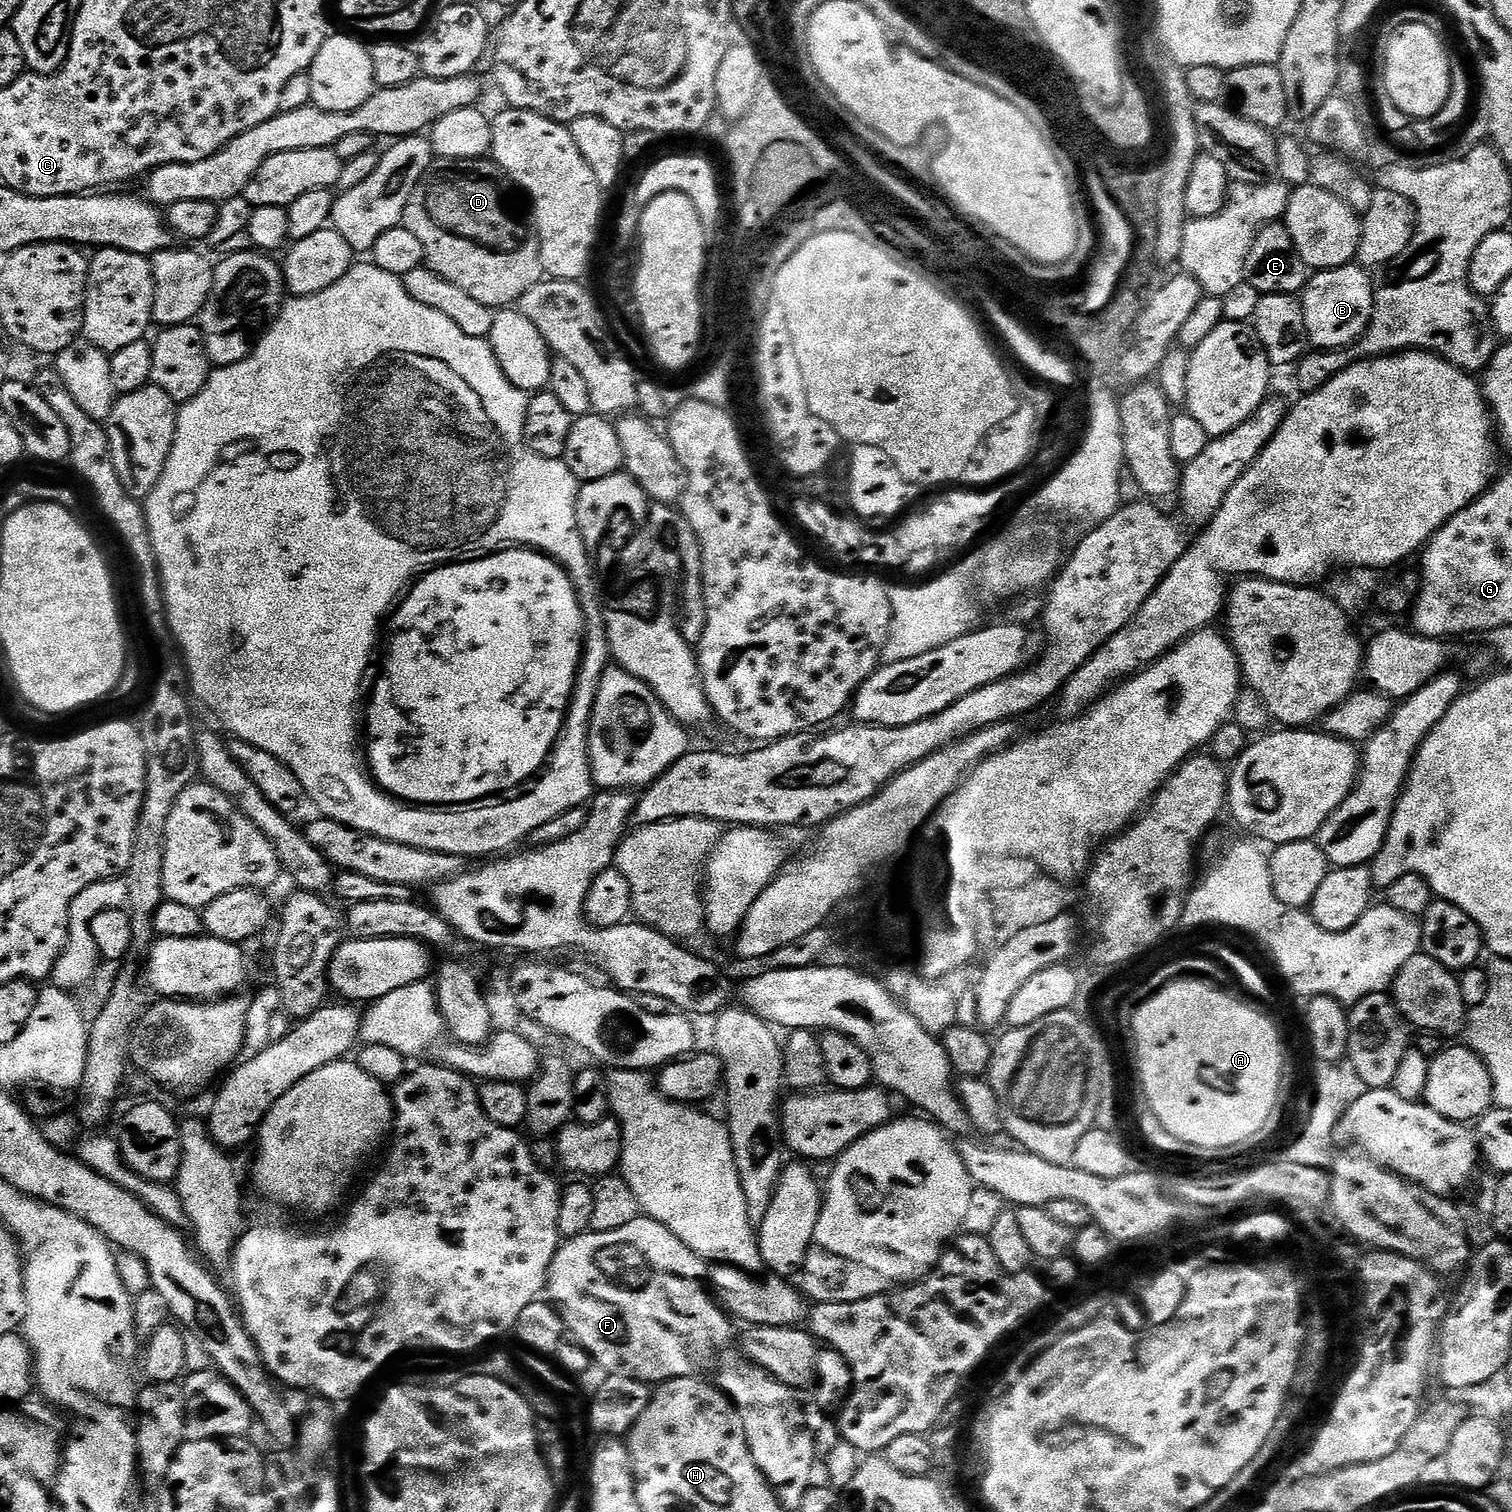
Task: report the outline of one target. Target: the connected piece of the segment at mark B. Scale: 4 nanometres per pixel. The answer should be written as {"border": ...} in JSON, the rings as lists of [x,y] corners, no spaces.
{"border":[[[1359,263],[1317,271],[1302,293],[1308,343],[1316,350],[1350,348],[1368,329],[1374,310],[1374,280]]]}

